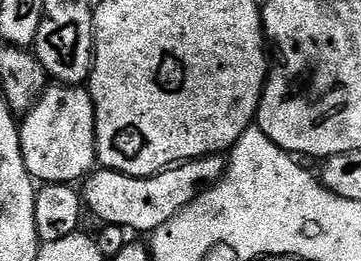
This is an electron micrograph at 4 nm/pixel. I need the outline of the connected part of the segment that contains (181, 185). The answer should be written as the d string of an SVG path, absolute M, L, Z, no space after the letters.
M223 154L207 155L201 159L187 159L166 171L159 171L150 177L130 177L107 169L93 170L82 183L84 206L92 211L104 225L118 225L129 232L157 231L174 213L186 209L202 193L206 193L215 183L220 182L226 168Z

